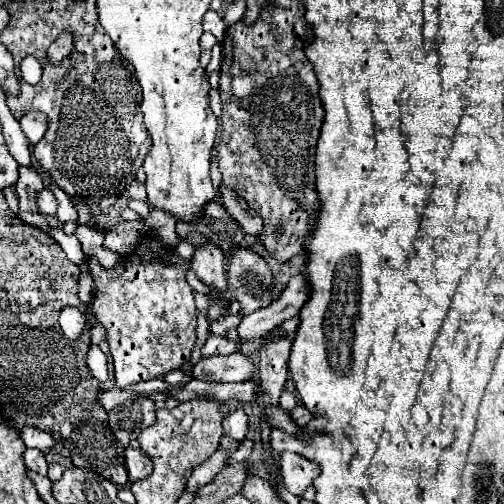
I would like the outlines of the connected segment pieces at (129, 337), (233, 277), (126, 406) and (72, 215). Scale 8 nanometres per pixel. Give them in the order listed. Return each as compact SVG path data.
M146 234L146 242L132 256L124 256L114 270L104 270L96 260L88 260L96 282L92 310L108 334L106 342L114 360L116 388L164 378L170 370L190 360L196 342L196 306L192 288L186 282L190 262L182 260L176 250L170 250L174 264L164 266L160 262L160 250L162 242Z
M242 248L232 250L232 254L230 254L230 266L228 266L226 276L228 276L228 288L226 288L226 292L222 296L228 302L232 302L234 298L238 298L240 300L240 314L242 316L252 314L254 310L260 310L264 306L272 304L272 294L274 294L274 276L272 276L272 270L254 252L242 250Z
M138 396L108 412L108 422L116 438L138 438L156 420L156 406L150 396Z
M50 184L50 190L52 190L52 192L56 194L56 198L58 198L58 214L56 214L56 218L58 218L60 226L64 226L66 222L76 222L76 220L78 220L78 214L76 214L76 210L72 208L72 202L66 200L66 192L60 190L56 184Z

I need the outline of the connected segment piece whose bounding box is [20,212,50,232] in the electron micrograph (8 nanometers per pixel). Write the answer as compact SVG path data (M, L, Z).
M20 212L20 220L22 220L24 224L38 226L42 232L48 232L48 228L50 228L48 220L46 220L42 214L28 214L28 212Z

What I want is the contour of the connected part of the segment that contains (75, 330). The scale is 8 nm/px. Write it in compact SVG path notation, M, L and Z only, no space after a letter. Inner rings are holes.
M67 306L62 309L58 322L60 328L62 328L62 332L64 332L68 338L76 340L76 338L82 336L86 318L84 318L84 314L82 314L76 307Z

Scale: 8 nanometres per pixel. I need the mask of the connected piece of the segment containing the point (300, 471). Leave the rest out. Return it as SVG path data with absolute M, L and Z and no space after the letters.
M294 452L282 454L282 476L288 492L302 496L302 492L308 486L312 486L318 474L320 474L320 466L316 462L308 462L304 456Z

